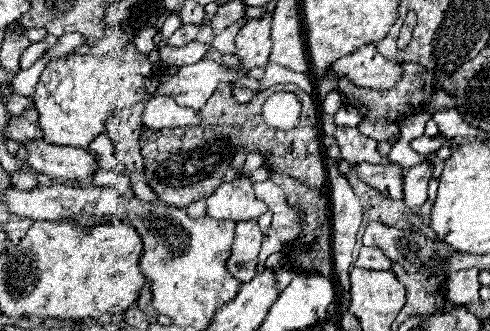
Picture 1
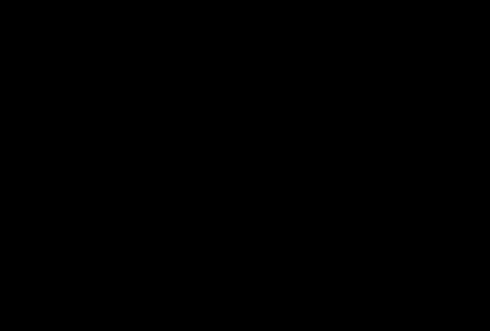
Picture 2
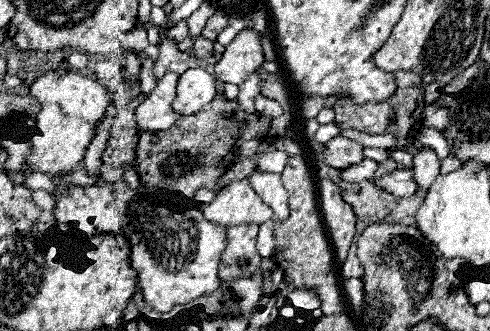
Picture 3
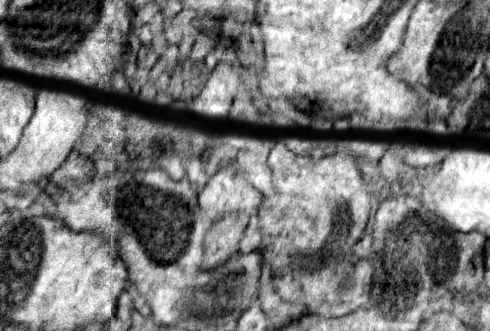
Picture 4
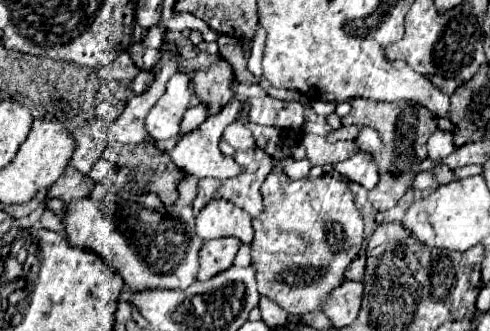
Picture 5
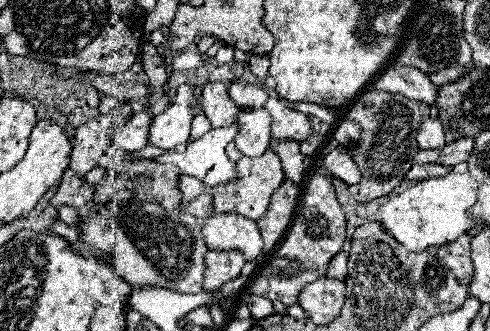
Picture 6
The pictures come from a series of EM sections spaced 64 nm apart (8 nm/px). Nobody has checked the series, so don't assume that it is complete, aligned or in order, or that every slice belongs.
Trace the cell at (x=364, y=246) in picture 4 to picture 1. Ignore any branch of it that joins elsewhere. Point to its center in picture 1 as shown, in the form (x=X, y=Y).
(x=371, y=258)

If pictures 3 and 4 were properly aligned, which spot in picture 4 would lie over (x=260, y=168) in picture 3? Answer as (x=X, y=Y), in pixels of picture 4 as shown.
(x=247, y=148)

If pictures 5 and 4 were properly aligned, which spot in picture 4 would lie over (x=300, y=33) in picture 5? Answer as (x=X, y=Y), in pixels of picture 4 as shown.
(x=298, y=46)

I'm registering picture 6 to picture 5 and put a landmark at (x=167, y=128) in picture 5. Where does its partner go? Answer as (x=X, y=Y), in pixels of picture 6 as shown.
(x=176, y=133)

